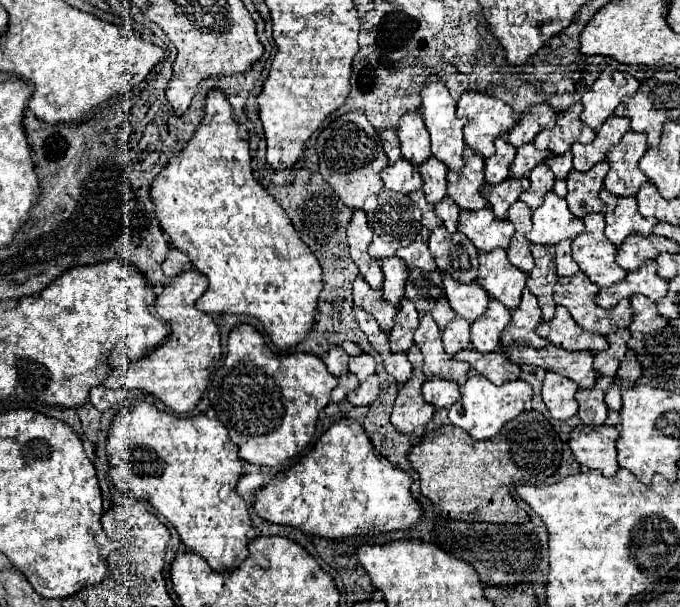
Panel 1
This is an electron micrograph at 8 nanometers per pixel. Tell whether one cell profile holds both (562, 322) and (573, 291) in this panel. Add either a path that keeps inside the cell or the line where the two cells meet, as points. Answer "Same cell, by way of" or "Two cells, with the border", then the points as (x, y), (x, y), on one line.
Two cells, with the border (557, 305), (565, 306), (582, 330), (598, 333), (606, 337)

